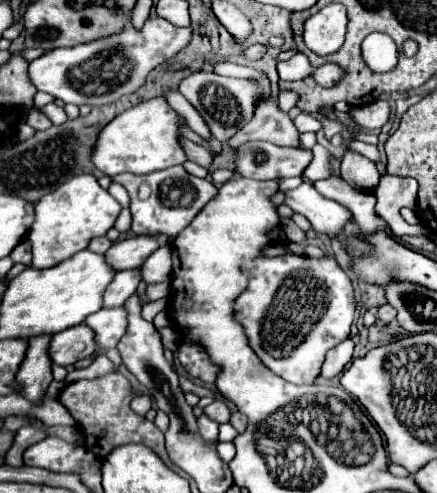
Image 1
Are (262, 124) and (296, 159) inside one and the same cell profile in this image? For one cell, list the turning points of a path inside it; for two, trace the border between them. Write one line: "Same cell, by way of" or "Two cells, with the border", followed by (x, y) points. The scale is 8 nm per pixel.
Two cells, with the border (236, 149), (238, 149), (242, 144), (245, 144), (249, 141), (270, 141), (271, 143), (277, 144), (281, 147), (299, 147)

